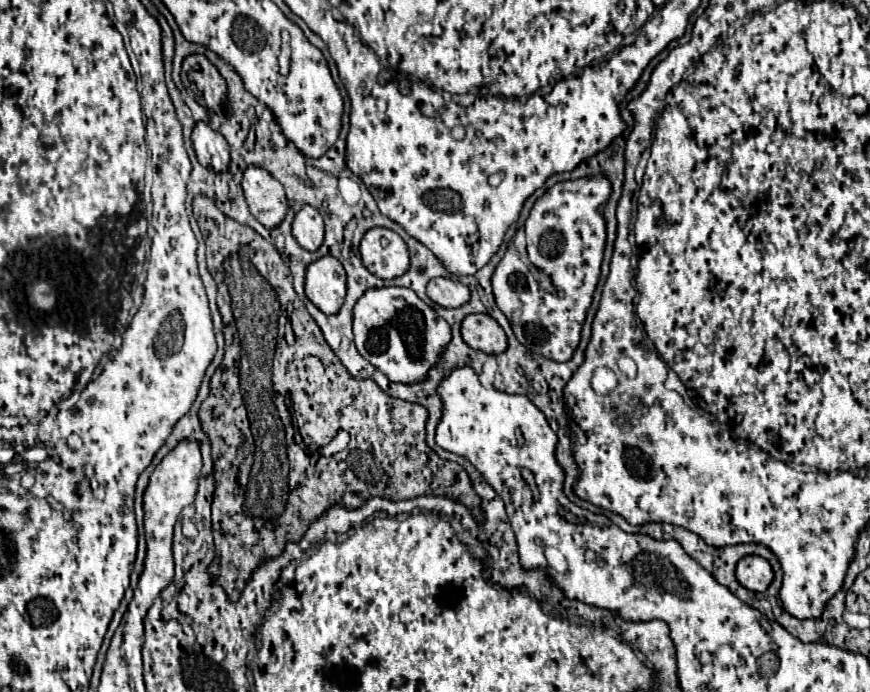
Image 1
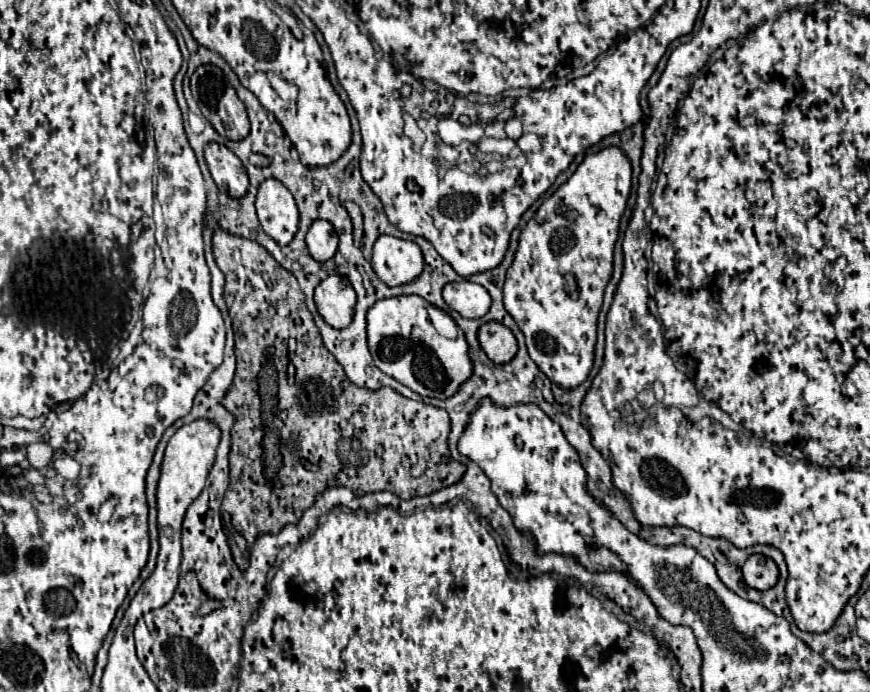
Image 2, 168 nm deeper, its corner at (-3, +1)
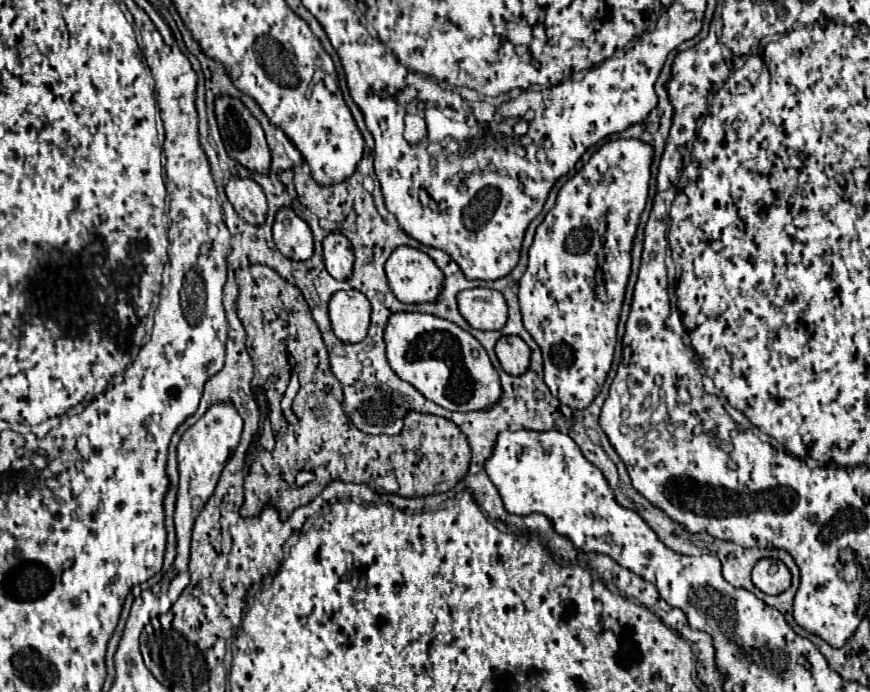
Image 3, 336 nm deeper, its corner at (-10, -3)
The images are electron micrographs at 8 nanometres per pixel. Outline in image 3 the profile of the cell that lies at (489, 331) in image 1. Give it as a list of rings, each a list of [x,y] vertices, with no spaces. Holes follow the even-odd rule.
[[[502,337],[496,343],[496,355],[502,369],[514,377],[530,367],[530,347],[520,337]]]

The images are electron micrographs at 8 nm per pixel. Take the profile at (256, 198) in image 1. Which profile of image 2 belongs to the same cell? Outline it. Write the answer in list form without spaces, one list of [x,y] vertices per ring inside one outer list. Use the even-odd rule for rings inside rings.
[[[277,179],[261,181],[255,207],[263,231],[279,245],[287,245],[299,223],[299,211],[289,189]]]

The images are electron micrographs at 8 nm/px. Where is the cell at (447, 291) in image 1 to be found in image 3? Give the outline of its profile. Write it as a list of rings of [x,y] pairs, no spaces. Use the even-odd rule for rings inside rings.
[[[468,289],[458,295],[462,317],[482,331],[500,331],[508,321],[508,305],[496,289]]]

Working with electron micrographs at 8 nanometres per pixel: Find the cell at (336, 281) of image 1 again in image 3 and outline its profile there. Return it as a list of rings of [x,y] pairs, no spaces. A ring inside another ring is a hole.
[[[356,289],[338,291],[330,299],[332,329],[344,343],[364,341],[370,325],[370,313],[370,301]]]

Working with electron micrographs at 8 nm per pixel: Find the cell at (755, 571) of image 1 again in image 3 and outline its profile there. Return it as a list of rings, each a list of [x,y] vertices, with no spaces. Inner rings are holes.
[[[760,559],[752,569],[752,583],[768,595],[780,595],[790,587],[790,581],[790,571],[780,559]]]

